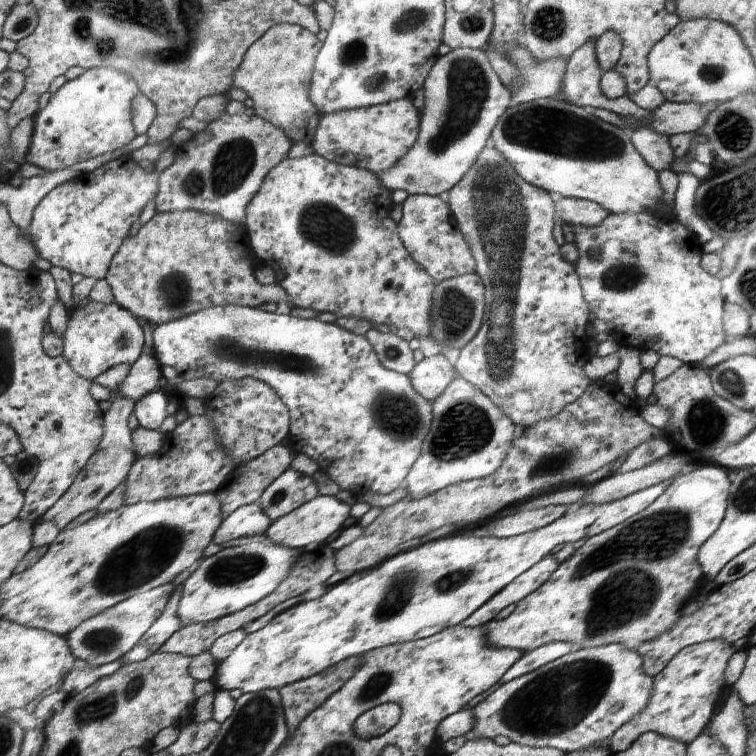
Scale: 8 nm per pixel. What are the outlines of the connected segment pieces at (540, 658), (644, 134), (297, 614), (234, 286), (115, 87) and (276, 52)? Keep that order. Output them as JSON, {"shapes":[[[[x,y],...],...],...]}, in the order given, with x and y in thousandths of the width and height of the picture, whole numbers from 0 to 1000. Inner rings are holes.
{"shapes":[[[[728,849],[728,852],[694,862],[689,873],[669,889],[669,903],[737,873],[737,870],[746,869],[747,865],[759,858],[758,852],[754,852],[754,849]]],[[[852,167],[835,177],[836,190],[847,202],[854,217],[868,228],[884,225],[892,214],[892,202],[886,194],[884,180],[876,180],[860,167]]],[[[889,635],[872,638],[810,664],[767,668],[759,677],[750,677],[733,690],[704,704],[669,712],[627,710],[623,705],[593,708],[526,731],[493,750],[495,757],[481,757],[474,765],[474,770],[471,762],[460,765],[435,779],[426,791],[410,796],[399,795],[389,804],[380,804],[362,815],[345,833],[327,837],[325,844],[310,857],[307,865],[287,880],[282,902],[287,911],[317,913],[321,917],[373,911],[378,906],[414,896],[463,869],[478,868],[499,857],[567,843],[589,831],[607,827],[624,811],[630,811],[642,796],[648,795],[648,791],[661,784],[680,765],[725,735],[725,730],[733,728],[738,720],[759,720],[762,714],[784,710],[820,694],[829,685],[857,672],[886,643],[886,638]]],[[[230,278],[208,280],[180,311],[167,315],[139,369],[156,405],[206,434],[279,405],[340,407],[354,399],[366,405],[385,399],[368,374],[343,374],[339,353],[324,300],[259,278]]],[[[143,87],[119,90],[85,108],[66,127],[62,140],[45,152],[45,177],[34,201],[34,214],[69,228],[140,201],[151,201],[176,188],[176,132],[185,124],[175,101]]],[[[384,30],[358,34],[325,66],[310,95],[304,119],[323,119],[337,151],[376,172],[386,188],[411,190],[423,165],[425,151],[410,132],[410,106],[425,65],[426,56],[418,45],[401,34]]]]}

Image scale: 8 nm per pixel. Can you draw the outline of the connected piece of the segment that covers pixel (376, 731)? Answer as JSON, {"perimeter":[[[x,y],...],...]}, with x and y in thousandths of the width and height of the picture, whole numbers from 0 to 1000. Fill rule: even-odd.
{"perimeter":[[[521,930],[496,934],[471,952],[468,968],[480,978],[489,978],[513,970],[532,948],[532,935]]]}

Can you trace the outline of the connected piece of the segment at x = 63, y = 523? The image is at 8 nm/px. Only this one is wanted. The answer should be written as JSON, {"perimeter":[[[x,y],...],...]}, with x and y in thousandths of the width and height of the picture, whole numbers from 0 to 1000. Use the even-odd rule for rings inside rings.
{"perimeter":[[[159,480],[148,487],[143,487],[140,492],[135,492],[132,497],[127,497],[124,505],[132,511],[146,516],[146,529],[142,532],[142,538],[138,538],[139,553],[139,577],[135,578],[134,587],[130,589],[127,598],[119,603],[111,620],[103,626],[102,635],[97,638],[95,646],[90,648],[75,663],[75,667],[65,673],[63,677],[53,685],[53,690],[71,690],[74,698],[85,700],[98,685],[106,683],[111,677],[128,673],[128,669],[161,640],[161,635],[171,630],[175,614],[180,608],[177,601],[177,587],[172,579],[172,566],[169,566],[169,553],[177,542],[179,532],[172,526],[164,526],[156,513],[165,505],[167,497],[172,493],[175,484],[171,481]]]}

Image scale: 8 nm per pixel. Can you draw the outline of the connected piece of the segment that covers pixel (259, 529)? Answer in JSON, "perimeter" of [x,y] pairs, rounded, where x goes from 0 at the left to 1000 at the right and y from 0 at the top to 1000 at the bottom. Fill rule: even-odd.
{"perimeter":[[[331,665],[319,669],[304,683],[296,683],[292,698],[283,712],[286,720],[299,720],[323,709],[351,708],[360,688],[347,675],[344,667]]]}

